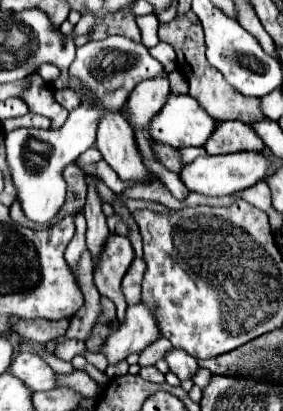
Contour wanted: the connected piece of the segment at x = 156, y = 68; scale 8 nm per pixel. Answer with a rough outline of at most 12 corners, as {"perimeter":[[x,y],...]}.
{"perimeter":[[111,35],[77,47],[69,67],[105,109],[165,67],[143,43]]}

